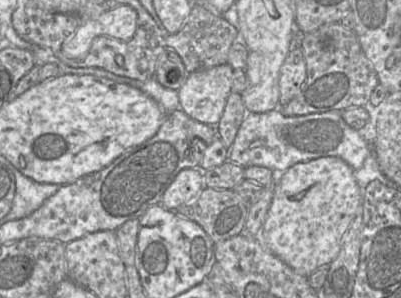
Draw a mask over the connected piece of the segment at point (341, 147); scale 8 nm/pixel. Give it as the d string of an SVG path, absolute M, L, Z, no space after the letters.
M280 109L263 113L247 112L229 148L228 161L244 168L254 165L267 167L278 174L299 162L333 156L343 159L353 170L357 170L371 154L371 146L342 119L340 112L299 116L286 116Z

